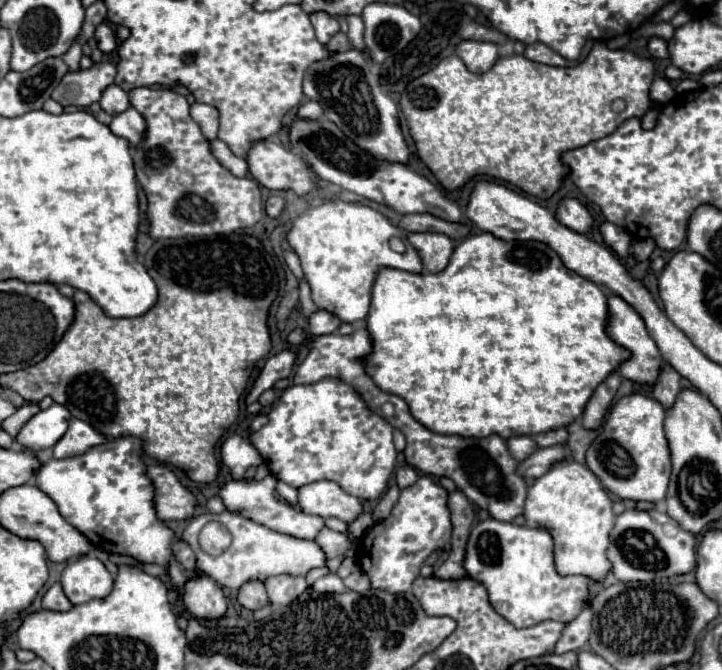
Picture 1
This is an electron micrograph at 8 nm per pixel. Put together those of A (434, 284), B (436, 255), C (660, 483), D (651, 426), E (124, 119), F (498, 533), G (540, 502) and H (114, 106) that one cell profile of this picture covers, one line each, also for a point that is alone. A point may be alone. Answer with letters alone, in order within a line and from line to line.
A
B
C D
E
F
G
H

